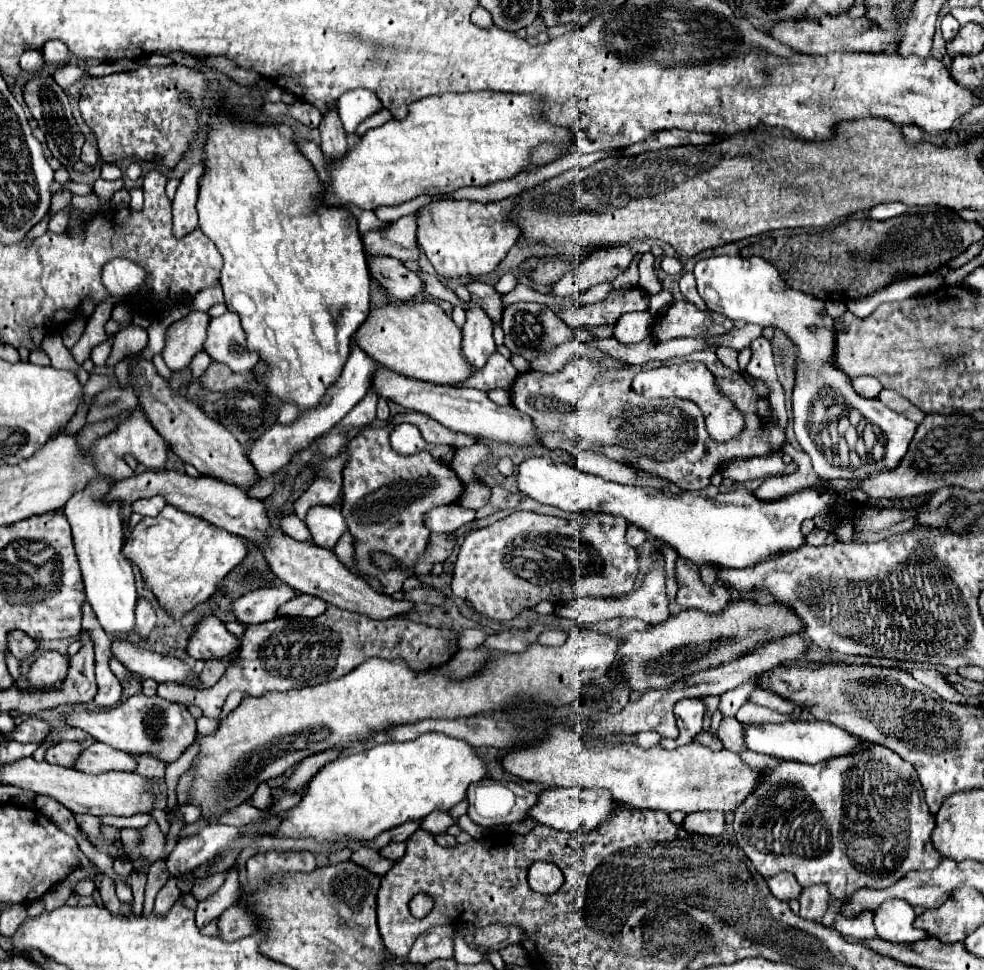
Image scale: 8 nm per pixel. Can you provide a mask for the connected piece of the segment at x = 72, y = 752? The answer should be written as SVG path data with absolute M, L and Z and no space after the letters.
M59 742L47 748L45 760L59 766L75 766L75 760L81 756L81 752L83 752L81 742Z

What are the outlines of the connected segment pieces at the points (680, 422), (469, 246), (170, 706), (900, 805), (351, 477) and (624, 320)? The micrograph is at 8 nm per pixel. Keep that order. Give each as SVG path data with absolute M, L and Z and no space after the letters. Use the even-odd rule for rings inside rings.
M713 348L695 352L683 360L653 360L641 366L623 366L619 370L601 372L599 368L589 364L585 356L577 356L557 374L541 374L533 370L517 376L517 380L513 382L513 406L533 418L537 432L547 448L567 450L567 446L551 444L565 444L567 440L571 440L583 450L603 452L613 460L659 474L661 478L677 484L683 490L707 488L711 476L731 460L747 460L783 450L783 446L787 444L785 428L781 428L771 414L771 390L763 380L753 378L753 382L747 382L743 374L727 370L719 362ZM683 360L701 360L705 362L705 366L717 368L719 388L727 390L727 396L735 402L735 406L747 420L747 428L743 430L741 438L731 440L729 444L713 444L713 440L705 432L703 414L693 402L677 398L647 400L633 392L631 382L637 372L671 366Z
M521 196L489 204L469 200L433 202L417 212L417 242L439 276L453 280L485 276L499 266L509 248L521 236L521 228L515 224L519 204Z
M133 696L139 698L139 708L131 712L131 698L111 710L83 710L67 718L69 726L89 732L95 740L109 744L129 754L151 754L153 758L169 764L177 760L195 742L195 718L183 704L163 700L161 696Z
M875 744L871 752L841 756L813 766L781 762L767 772L757 790L737 808L733 820L737 844L761 876L767 878L787 870L795 874L801 886L827 884L835 900L845 900L859 888L887 888L909 870L937 868L941 856L933 850L929 840L933 826L935 822L915 768L889 748Z
M401 412L401 414L395 414L385 426L363 428L347 444L345 452L349 454L349 460L343 468L341 512L351 528L351 536L355 542L355 562L359 570L363 574L379 578L379 582L385 588L385 594L389 596L401 590L403 580L411 576L415 564L425 552L425 546L429 540L429 528L425 528L425 522L423 522L425 514L437 506L455 504L463 494L463 484L459 476L451 470L451 466L443 464L441 460L435 460L431 452L423 450L413 456L401 456L393 452L389 444L389 434L393 426L401 422L415 424L421 430L425 442L431 442L431 444L443 444L443 446L461 450L477 442L473 436L455 434L443 428L439 422L435 422L433 418L421 412ZM375 552L381 552L399 560L399 566L395 570L381 570L379 566L373 564Z
M629 312L623 314L621 320L613 326L613 338L621 344L637 344L650 335L650 328L654 317L649 312Z

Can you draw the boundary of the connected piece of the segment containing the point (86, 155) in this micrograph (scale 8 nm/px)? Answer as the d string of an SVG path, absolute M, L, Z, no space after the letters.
M85 144L83 146L83 154L81 154L81 160L87 164L87 166L95 166L97 160L99 160L99 150L97 150L97 144Z

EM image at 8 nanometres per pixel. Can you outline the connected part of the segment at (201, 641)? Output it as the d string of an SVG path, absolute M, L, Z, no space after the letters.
M203 616L193 634L187 640L187 654L195 660L209 660L209 658L231 658L235 660L237 652L237 638L229 634L223 622L215 616Z

